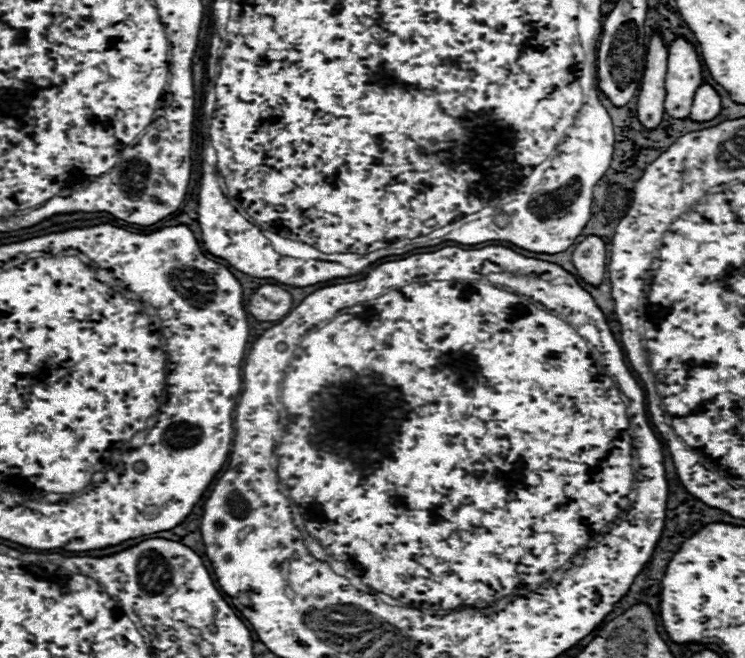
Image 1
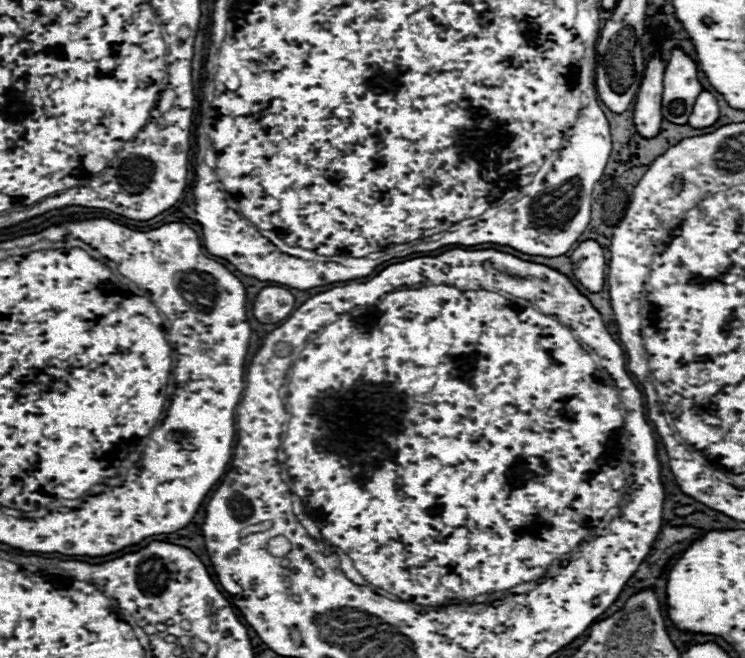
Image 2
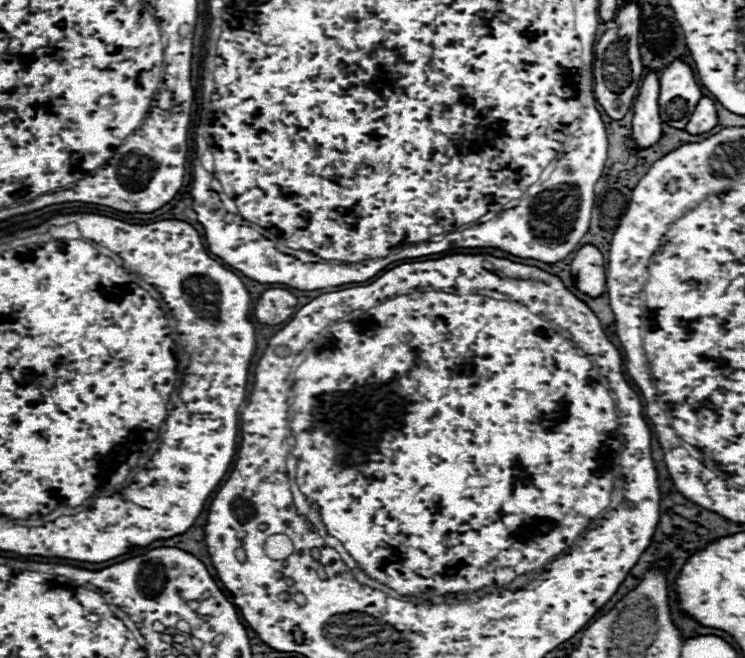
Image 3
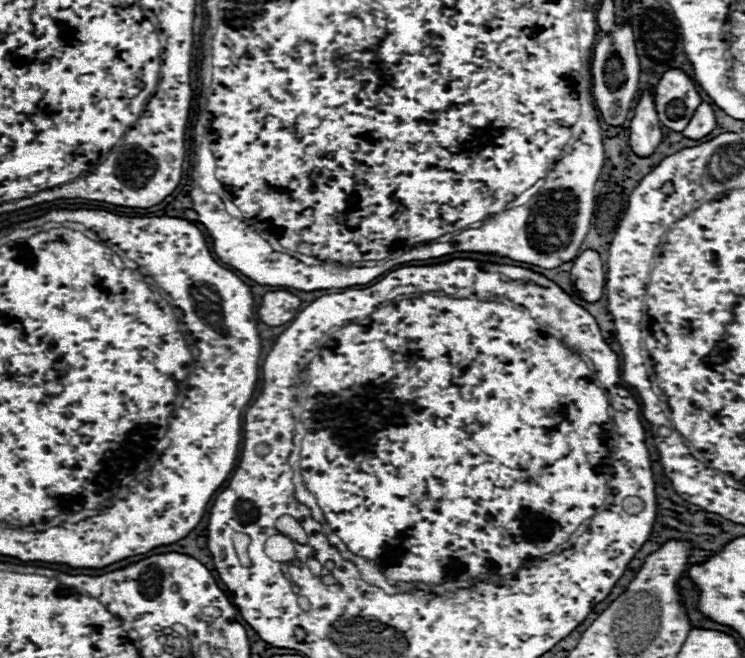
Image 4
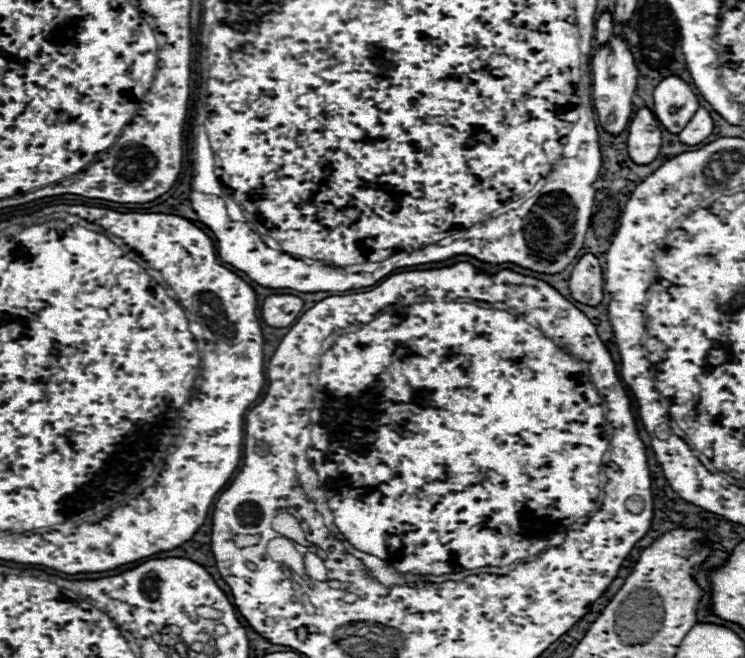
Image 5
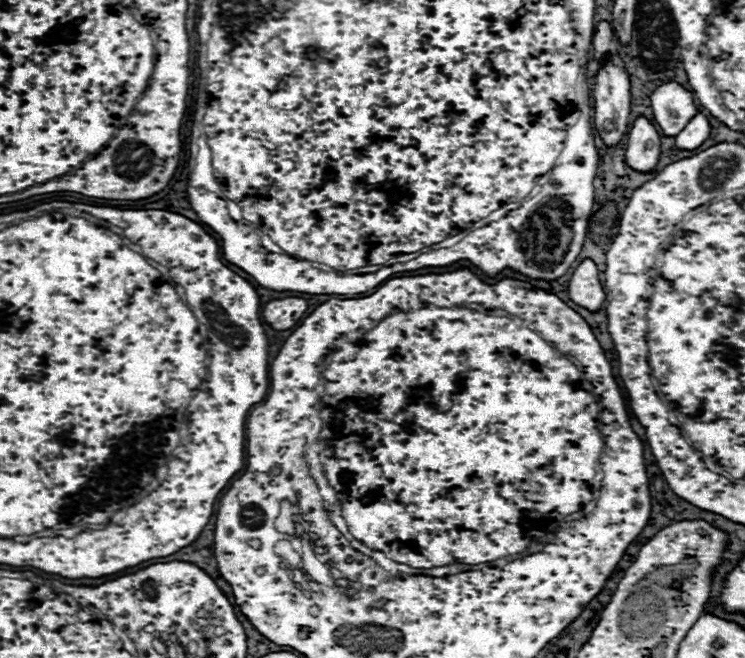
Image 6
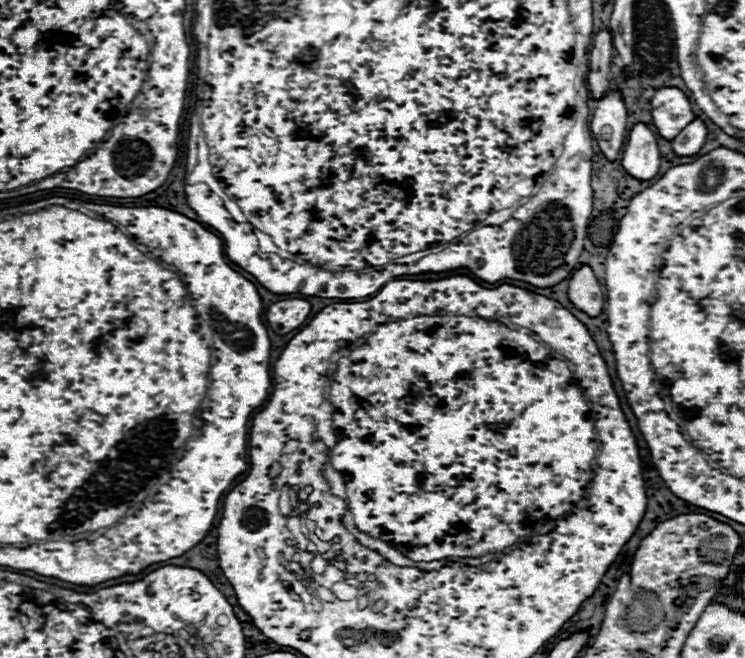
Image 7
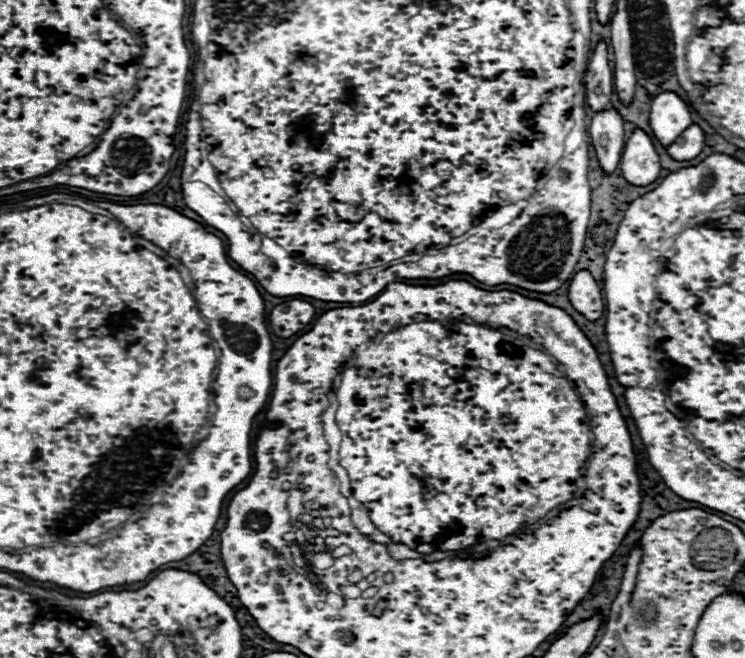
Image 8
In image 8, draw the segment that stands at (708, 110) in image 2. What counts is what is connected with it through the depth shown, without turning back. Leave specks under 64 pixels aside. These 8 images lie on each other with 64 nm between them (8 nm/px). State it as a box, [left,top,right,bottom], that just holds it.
[668,124,704,162]

